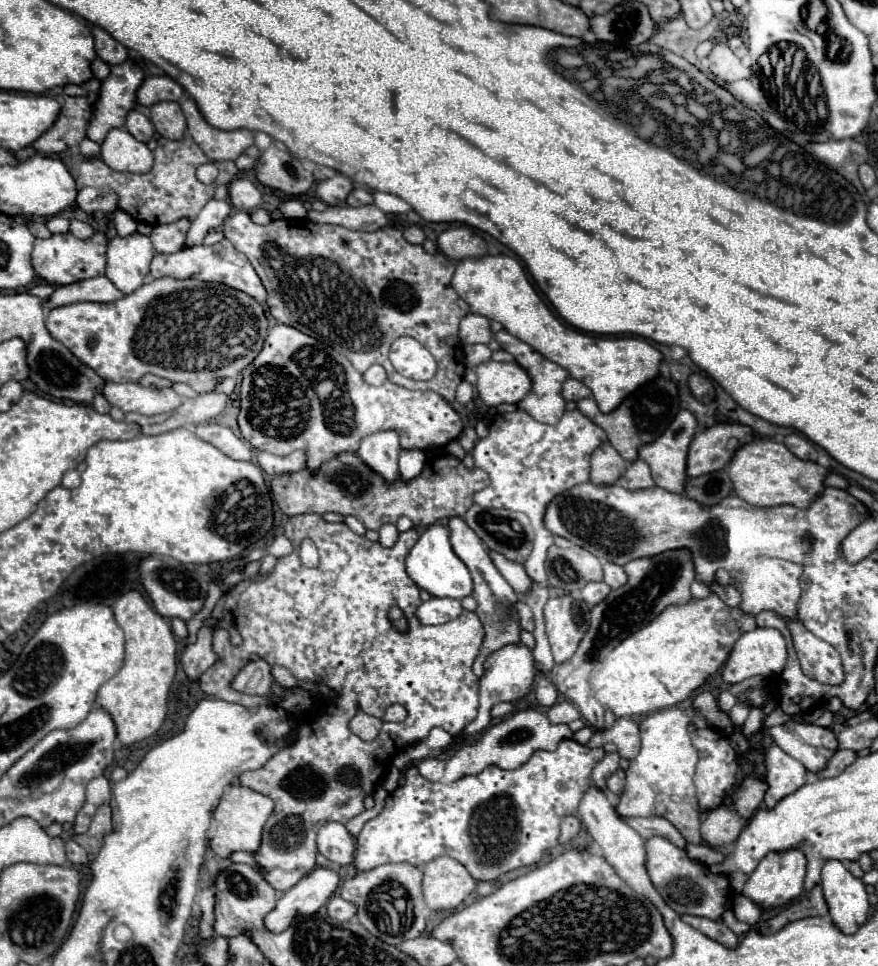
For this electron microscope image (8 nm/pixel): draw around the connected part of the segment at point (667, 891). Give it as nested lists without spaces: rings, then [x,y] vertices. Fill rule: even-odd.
[[[652,837],[646,841],[646,871],[652,885],[662,895],[662,899],[680,915],[698,915],[708,919],[722,919],[722,911],[728,901],[728,879],[712,875],[704,865],[690,861],[684,849],[676,847],[664,837]]]

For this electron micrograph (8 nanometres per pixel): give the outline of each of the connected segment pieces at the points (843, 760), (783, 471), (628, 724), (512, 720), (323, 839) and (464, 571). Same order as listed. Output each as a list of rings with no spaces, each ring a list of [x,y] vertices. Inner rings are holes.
[[[836,751],[832,755],[832,759],[828,761],[828,765],[816,773],[818,779],[824,779],[824,777],[836,777],[840,775],[848,765],[852,765],[856,759],[856,753],[854,751]]]
[[[760,437],[754,439],[734,453],[734,459],[726,465],[726,473],[732,479],[734,493],[750,505],[756,507],[774,507],[774,505],[794,505],[806,509],[824,489],[824,477],[828,469],[812,463],[796,459],[784,443],[776,443],[772,439]]]
[[[620,717],[616,723],[606,731],[596,731],[590,741],[586,743],[590,749],[604,747],[606,743],[614,743],[618,755],[624,759],[634,759],[640,751],[640,731],[638,725],[630,717]]]
[[[520,711],[502,723],[490,727],[480,741],[474,745],[462,745],[458,747],[452,757],[446,761],[446,773],[442,777],[442,783],[454,783],[462,779],[462,775],[476,775],[486,769],[486,765],[498,765],[500,769],[518,769],[524,765],[534,751],[554,751],[560,741],[572,739],[572,731],[568,725],[552,725],[548,717],[542,711]]]
[[[326,823],[318,831],[318,851],[332,863],[350,865],[354,859],[354,837],[342,823]]]
[[[430,525],[412,551],[406,557],[406,571],[410,579],[424,591],[428,591],[434,597],[452,597],[452,599],[464,599],[472,593],[472,575],[468,567],[458,559],[450,545],[450,529],[444,525]]]

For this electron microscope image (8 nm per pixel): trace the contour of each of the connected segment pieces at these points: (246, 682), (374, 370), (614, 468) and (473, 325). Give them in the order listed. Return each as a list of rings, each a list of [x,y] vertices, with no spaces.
[[[262,659],[248,663],[238,677],[234,679],[232,687],[236,691],[242,693],[250,693],[250,695],[268,695],[270,687],[272,687],[272,675],[270,675],[270,665]]]
[[[372,365],[366,373],[364,373],[364,381],[370,385],[382,385],[386,381],[386,371],[382,365]]]
[[[604,441],[594,453],[592,453],[592,471],[590,471],[590,481],[600,485],[600,483],[616,483],[622,473],[626,471],[626,461],[618,455],[618,451]]]
[[[468,313],[460,321],[460,341],[464,345],[490,343],[490,339],[492,339],[492,331],[490,331],[490,321],[486,317]]]

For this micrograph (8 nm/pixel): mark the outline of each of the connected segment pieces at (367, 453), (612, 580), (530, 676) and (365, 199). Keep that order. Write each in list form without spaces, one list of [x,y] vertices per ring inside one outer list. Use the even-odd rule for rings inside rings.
[[[394,429],[378,431],[360,441],[358,455],[362,461],[380,473],[386,481],[392,481],[398,473],[398,453],[400,453],[400,439]]]
[[[606,563],[604,565],[604,583],[608,583],[612,589],[622,587],[626,583],[626,579],[628,577],[626,577],[626,573],[620,565],[616,565],[616,563]]]
[[[518,643],[518,645],[506,645],[498,651],[494,651],[486,661],[484,661],[484,675],[478,679],[478,693],[480,693],[480,709],[478,709],[478,717],[474,719],[472,725],[466,727],[466,735],[474,735],[474,733],[480,733],[486,729],[486,725],[490,723],[490,709],[496,705],[496,703],[502,703],[502,701],[516,701],[516,699],[522,699],[532,683],[534,683],[534,675],[536,675],[536,669],[534,669],[534,657],[532,657],[532,651]]]
[[[356,187],[354,191],[350,191],[350,195],[346,197],[346,203],[350,207],[362,207],[362,205],[368,205],[372,203],[372,193],[368,189],[360,189]]]

